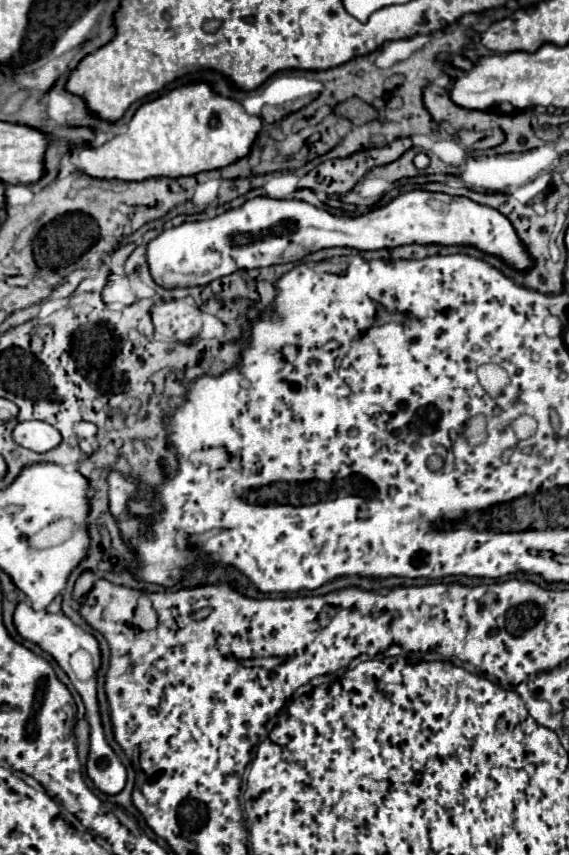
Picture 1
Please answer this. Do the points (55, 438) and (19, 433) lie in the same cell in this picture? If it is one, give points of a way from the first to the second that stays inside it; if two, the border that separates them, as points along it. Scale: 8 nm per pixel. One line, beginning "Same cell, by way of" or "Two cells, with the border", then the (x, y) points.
Same cell, by way of (27, 429)

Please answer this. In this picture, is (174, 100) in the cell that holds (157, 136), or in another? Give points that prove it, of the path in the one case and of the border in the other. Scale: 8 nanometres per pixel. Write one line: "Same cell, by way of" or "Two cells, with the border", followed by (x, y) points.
Same cell, by way of (158, 127)

